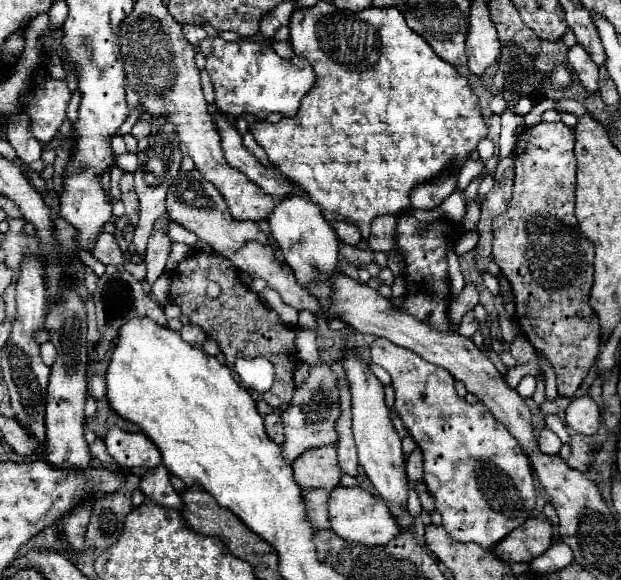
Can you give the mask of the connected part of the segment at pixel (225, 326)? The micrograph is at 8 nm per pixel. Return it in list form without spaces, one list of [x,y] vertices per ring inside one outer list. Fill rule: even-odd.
[[[205,252],[189,254],[183,262],[179,262],[179,266],[173,272],[169,298],[175,306],[181,308],[181,312],[189,318],[191,324],[201,326],[207,338],[213,338],[219,344],[231,370],[237,358],[257,358],[257,356],[267,358],[275,366],[275,384],[273,390],[263,396],[265,402],[269,402],[273,408],[279,408],[291,400],[295,390],[293,372],[297,364],[295,328],[283,324],[279,314],[267,308],[259,300],[259,296],[253,290],[249,290],[247,284],[243,284],[243,280],[237,274],[237,268],[233,268],[229,260]],[[209,282],[217,282],[223,290],[221,296],[215,300],[205,296],[205,288]]]

